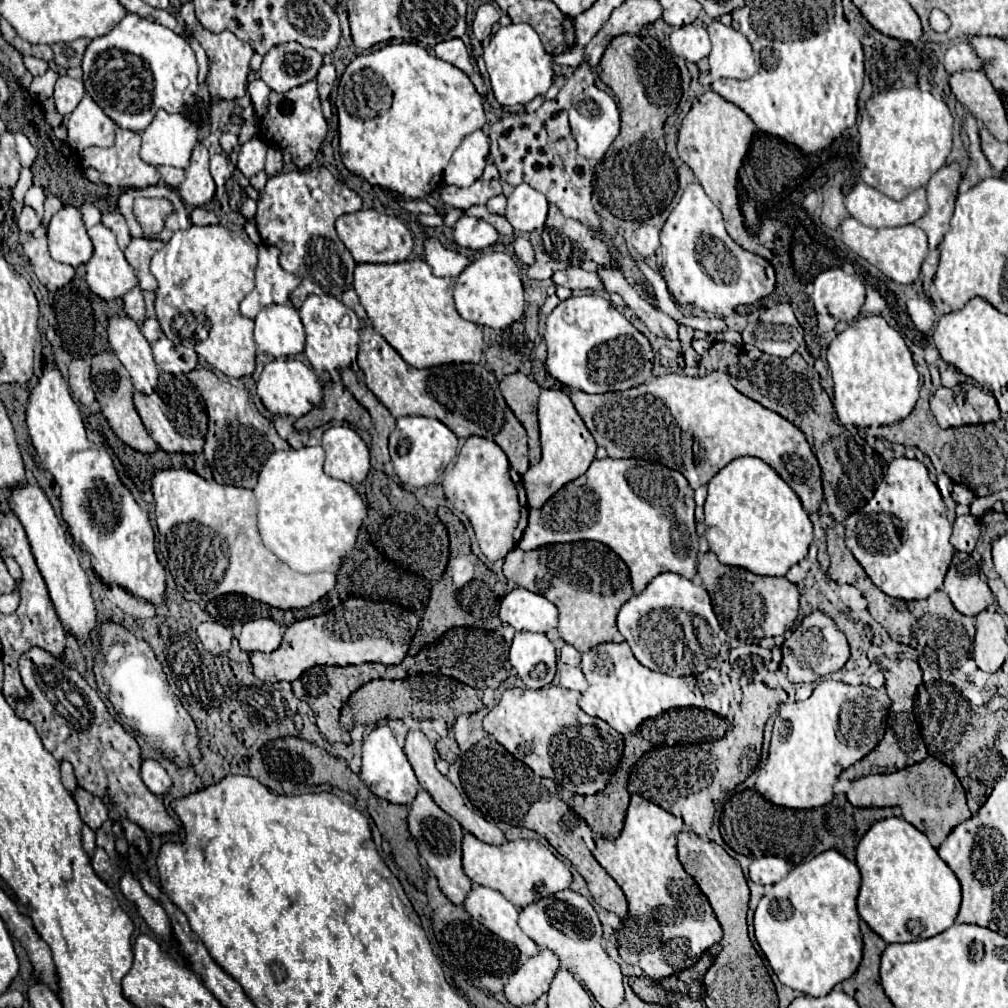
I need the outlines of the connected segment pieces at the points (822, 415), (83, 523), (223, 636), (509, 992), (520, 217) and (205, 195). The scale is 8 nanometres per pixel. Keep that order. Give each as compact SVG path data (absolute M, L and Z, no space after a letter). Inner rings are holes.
M739 354L739 374L731 384L751 400L761 406L781 414L799 430L803 430L807 442L811 444L821 470L823 470L823 490L825 504L835 522L845 522L853 512L859 512L875 492L873 480L873 462L867 462L865 450L849 436L849 432L835 422L835 412L831 398L821 388L819 378L811 372L801 354L789 358L775 358L761 354L757 360L749 360L747 354ZM791 384L793 384L793 402L791 402Z
M53 364L43 368L43 376L29 396L27 426L41 464L51 472L59 486L61 514L69 526L73 542L91 556L95 574L105 584L121 586L133 596L163 606L165 568L155 554L155 532L149 516L119 480L107 444L91 444L87 440L79 408L69 394L69 384Z
M203 622L197 626L197 636L209 654L223 654L231 646L231 630L217 622Z
M541 950L529 958L505 984L505 996L513 1006L537 1002L549 990L549 984L559 970L559 960L551 950Z
M519 184L507 198L505 218L511 222L515 232L533 232L545 226L547 198L529 184Z
M199 142L191 154L191 166L185 170L185 180L177 188L185 204L203 206L215 196L215 182L209 174L209 152Z

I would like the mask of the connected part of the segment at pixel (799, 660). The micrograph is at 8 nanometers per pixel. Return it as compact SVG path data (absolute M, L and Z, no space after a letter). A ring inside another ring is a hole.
M813 612L791 632L791 638L787 638L781 646L783 650L783 662L787 670L787 678L791 682L817 682L825 674L833 674L843 668L843 664L849 660L849 644L845 634L837 628L837 624L827 618L823 612Z

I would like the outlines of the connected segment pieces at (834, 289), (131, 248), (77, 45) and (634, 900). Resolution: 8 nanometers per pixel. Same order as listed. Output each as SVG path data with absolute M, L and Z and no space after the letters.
M849 263L821 272L813 282L813 304L817 314L827 312L837 320L855 320L865 297L864 280Z
M141 237L133 238L131 244L125 248L125 258L133 266L141 290L157 290L157 280L151 276L149 267L151 258L163 248L163 245L164 243L159 239Z
M79 38L79 40L73 40L73 42L59 42L59 44L55 44L53 46L55 62L63 70L81 66L81 60L83 60L83 54L85 54L87 44L89 44L89 40L85 40L85 38Z
M633 794L621 836L613 842L595 842L597 852L593 852L629 902L629 914L617 930L619 954L627 964L639 966L653 980L693 966L723 936L707 896L677 858L675 842L681 828L681 818Z

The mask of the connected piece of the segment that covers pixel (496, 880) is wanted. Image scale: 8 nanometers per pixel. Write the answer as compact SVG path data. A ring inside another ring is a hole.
M469 832L463 836L463 870L475 884L501 892L517 908L525 908L533 902L539 902L541 898L565 890L573 880L569 866L539 840L507 840L501 846L491 846L477 840Z

